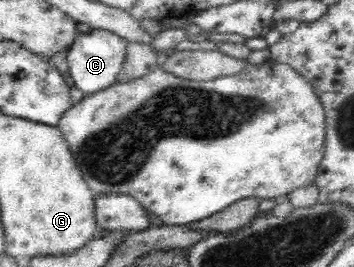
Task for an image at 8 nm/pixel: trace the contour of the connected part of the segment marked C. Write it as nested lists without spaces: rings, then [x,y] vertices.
[[[101,28],[91,29],[86,33],[78,33],[66,52],[69,74],[75,81],[76,88],[83,90],[87,95],[91,95],[113,85],[115,77],[125,62],[127,44],[126,39]]]

